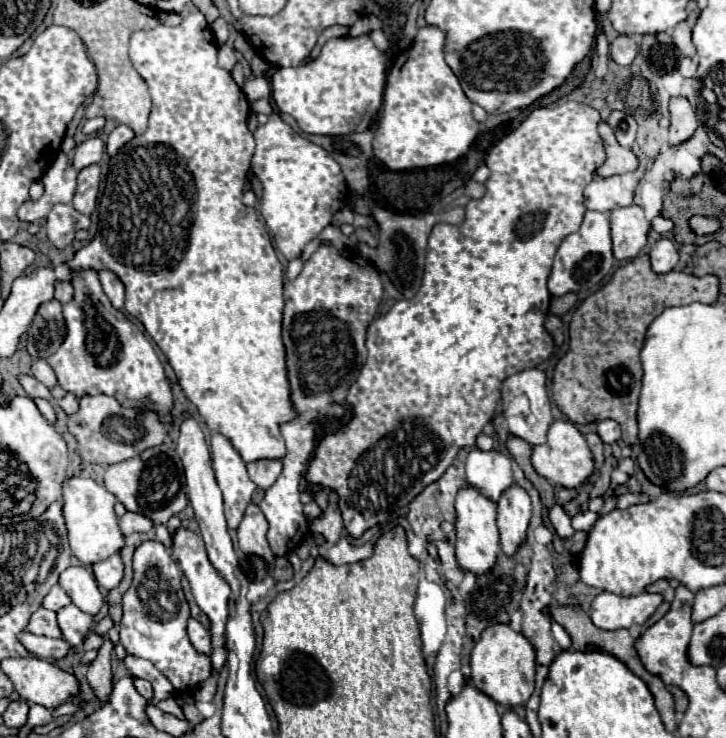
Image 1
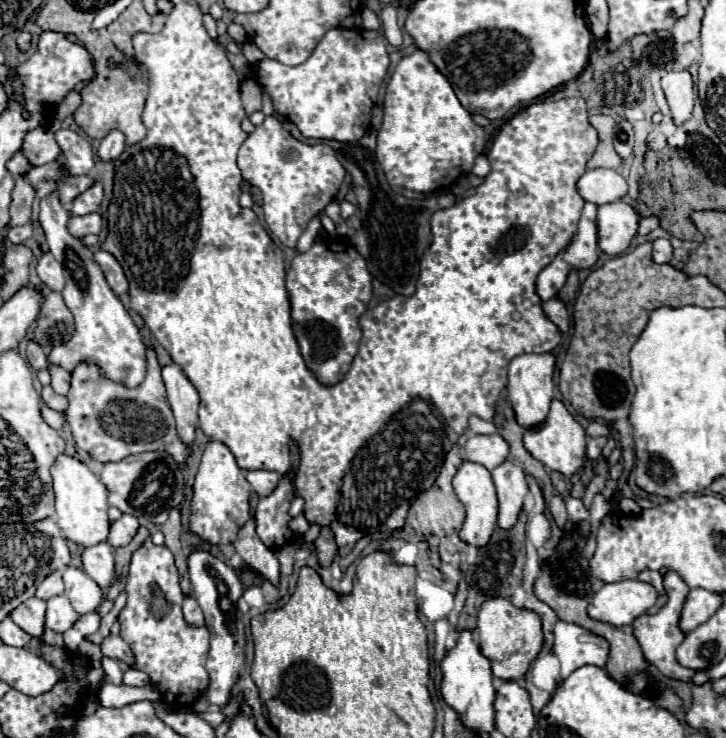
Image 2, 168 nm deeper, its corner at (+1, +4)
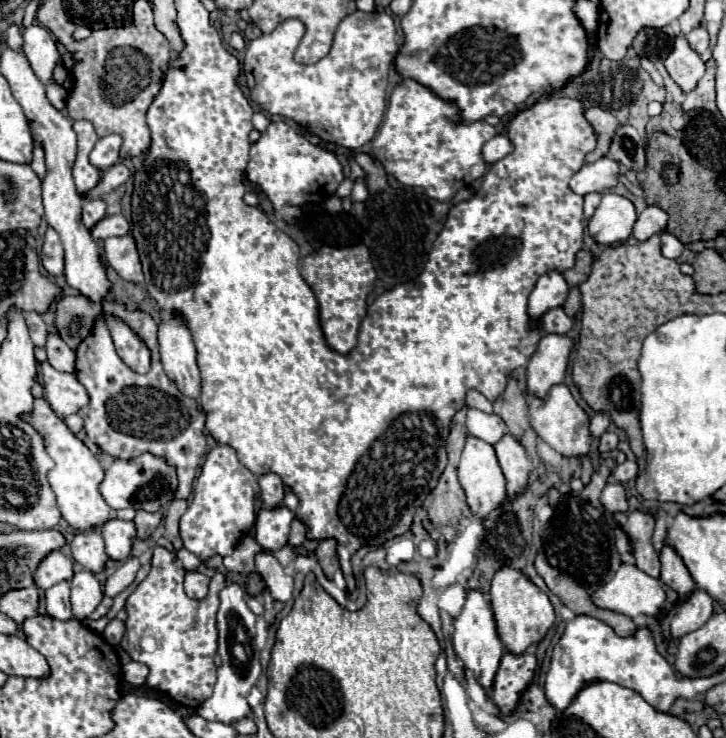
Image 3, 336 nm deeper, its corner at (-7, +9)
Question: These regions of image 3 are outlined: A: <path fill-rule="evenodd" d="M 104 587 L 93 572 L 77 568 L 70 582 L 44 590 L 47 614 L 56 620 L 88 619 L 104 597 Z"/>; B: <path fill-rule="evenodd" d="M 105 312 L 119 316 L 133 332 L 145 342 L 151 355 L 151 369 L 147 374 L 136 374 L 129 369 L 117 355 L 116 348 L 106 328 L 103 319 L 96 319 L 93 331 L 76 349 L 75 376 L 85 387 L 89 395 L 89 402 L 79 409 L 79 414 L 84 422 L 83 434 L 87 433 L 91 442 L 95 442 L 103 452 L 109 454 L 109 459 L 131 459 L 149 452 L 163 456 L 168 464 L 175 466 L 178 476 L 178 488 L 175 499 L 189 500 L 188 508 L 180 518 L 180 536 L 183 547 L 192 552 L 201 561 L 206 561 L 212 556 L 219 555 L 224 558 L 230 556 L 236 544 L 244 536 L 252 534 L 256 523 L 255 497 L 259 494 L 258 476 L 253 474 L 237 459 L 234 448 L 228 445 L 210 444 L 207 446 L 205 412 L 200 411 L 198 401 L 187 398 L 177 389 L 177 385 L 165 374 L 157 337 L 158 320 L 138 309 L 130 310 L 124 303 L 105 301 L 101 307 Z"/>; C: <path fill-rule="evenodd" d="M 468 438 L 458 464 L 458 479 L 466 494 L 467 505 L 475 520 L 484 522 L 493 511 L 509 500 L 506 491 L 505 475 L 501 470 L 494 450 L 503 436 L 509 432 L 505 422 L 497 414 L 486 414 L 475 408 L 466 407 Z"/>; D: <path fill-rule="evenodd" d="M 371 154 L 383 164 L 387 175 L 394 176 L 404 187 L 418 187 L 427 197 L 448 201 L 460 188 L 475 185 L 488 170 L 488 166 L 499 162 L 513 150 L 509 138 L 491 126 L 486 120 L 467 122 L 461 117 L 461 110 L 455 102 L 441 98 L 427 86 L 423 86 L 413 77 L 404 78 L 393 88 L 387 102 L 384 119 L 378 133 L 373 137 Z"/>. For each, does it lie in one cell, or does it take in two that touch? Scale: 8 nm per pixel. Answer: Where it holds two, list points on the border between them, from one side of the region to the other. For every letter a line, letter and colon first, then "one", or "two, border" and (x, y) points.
A: two, border (70, 582), (70, 605), (74, 616)
B: two, border (209, 447), (202, 458), (192, 483), (190, 499)
C: two, border (468, 437), (483, 439), (493, 445)
D: two, border (499, 130), (496, 135), (481, 147), (481, 157), (488, 165)

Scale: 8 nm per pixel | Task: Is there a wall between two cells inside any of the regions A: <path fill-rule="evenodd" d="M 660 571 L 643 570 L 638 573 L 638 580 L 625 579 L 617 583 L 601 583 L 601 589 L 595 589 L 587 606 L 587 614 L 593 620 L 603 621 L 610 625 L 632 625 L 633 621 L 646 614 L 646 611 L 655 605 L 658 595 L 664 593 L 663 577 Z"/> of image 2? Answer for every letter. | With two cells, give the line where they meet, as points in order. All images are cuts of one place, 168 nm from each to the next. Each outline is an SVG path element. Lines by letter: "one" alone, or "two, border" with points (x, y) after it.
A: two, border (637, 580), (648, 582), (658, 594)

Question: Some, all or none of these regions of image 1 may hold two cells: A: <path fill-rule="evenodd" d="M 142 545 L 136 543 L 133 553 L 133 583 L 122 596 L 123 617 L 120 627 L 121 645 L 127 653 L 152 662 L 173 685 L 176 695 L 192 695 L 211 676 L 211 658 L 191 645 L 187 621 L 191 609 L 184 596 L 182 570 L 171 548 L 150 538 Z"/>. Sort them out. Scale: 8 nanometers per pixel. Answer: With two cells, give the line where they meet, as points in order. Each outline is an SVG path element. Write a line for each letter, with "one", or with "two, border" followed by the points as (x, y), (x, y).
A: one

